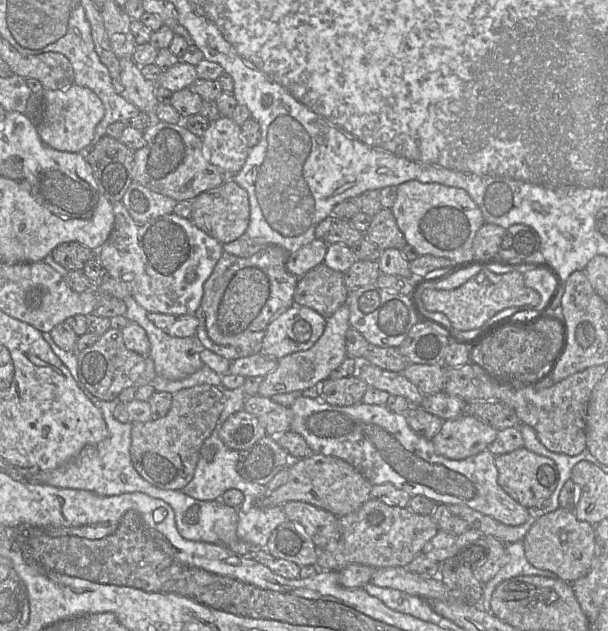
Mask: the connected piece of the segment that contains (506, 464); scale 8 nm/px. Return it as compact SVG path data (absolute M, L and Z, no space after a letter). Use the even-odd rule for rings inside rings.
M523 447L495 456L495 466L498 471L498 484L510 497L527 509L543 507L545 501L550 498L555 490L559 480L559 472L552 459Z

